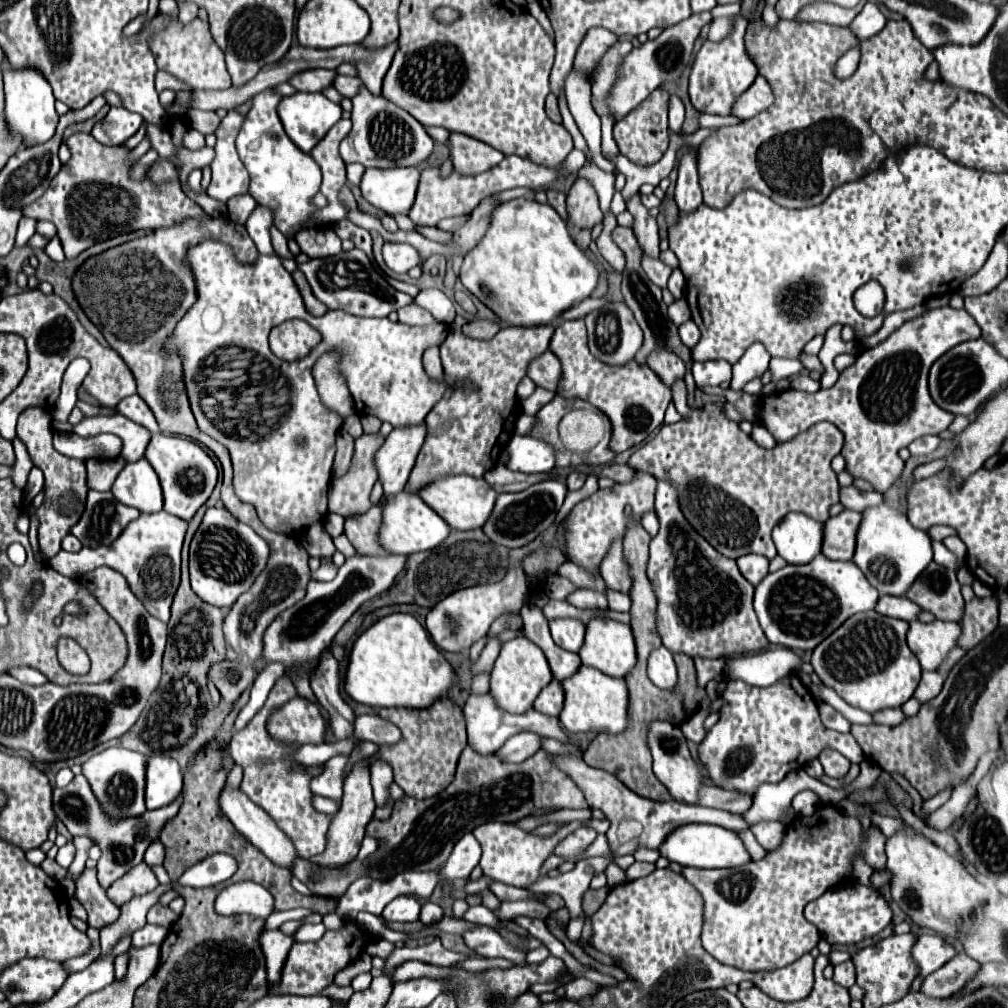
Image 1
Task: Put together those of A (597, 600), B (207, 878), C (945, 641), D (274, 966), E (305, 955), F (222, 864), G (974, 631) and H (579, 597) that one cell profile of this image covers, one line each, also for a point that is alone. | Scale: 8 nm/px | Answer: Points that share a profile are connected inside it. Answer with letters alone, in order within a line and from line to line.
A H
B F
C
D
E
G

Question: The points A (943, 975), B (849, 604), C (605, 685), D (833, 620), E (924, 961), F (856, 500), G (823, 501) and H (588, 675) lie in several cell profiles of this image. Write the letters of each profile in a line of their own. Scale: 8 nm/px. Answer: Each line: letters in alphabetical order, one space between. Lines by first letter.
A
B D
C H
E
F
G

